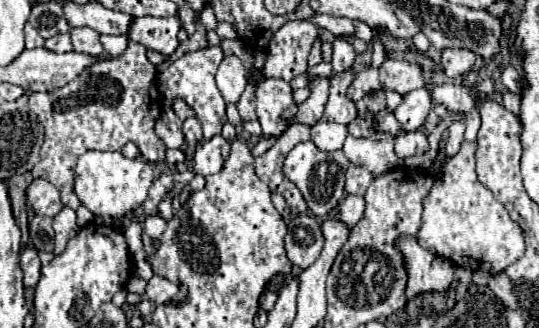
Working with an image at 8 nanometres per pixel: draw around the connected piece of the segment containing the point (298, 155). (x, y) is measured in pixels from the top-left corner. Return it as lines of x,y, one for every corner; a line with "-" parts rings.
301,142
297,144
285,158
283,164
283,172
285,176
297,184
297,188
301,190
309,212
313,216
327,216
331,210
335,210
339,206
339,202
345,198
345,166
349,164
349,160
343,156
343,152
321,152
317,150
317,146
313,142

